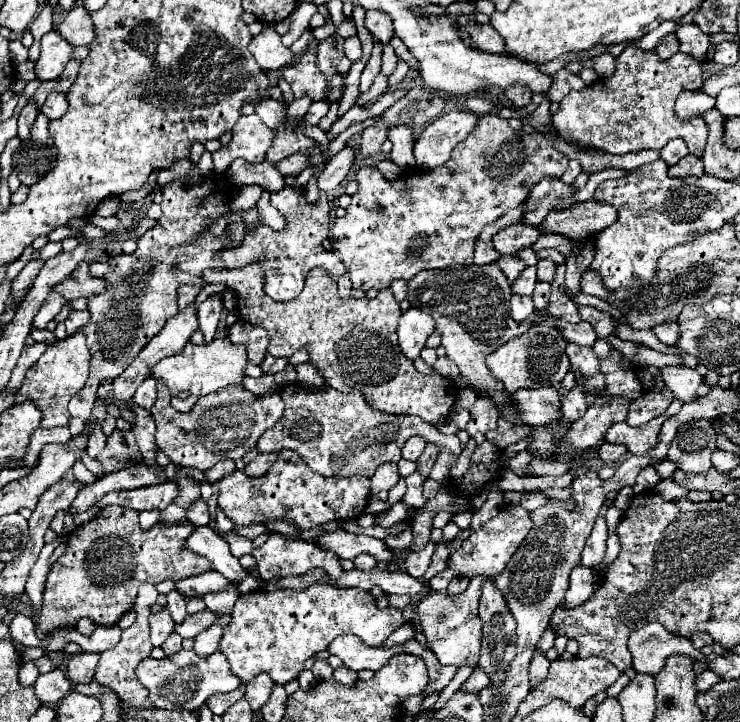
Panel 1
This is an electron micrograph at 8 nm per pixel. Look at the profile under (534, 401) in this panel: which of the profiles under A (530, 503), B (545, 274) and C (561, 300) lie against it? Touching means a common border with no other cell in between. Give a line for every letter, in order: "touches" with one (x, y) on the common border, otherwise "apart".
A: apart
B: apart
C: apart

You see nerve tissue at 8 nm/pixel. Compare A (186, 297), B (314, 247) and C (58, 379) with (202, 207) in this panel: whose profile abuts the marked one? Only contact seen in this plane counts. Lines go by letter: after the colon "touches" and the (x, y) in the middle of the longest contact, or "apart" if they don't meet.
A: touches (177, 297)
B: touches (237, 245)
C: touches (88, 371)

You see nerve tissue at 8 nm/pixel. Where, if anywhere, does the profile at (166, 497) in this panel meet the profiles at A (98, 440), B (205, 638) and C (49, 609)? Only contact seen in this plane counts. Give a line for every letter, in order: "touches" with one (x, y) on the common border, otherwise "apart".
A: apart
B: apart
C: touches (120, 506)

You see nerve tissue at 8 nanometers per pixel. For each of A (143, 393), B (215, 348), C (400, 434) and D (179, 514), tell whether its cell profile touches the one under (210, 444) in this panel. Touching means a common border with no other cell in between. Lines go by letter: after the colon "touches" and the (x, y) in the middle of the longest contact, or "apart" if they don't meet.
A: touches (156, 395)
B: touches (196, 401)
C: touches (276, 421)
D: apart

